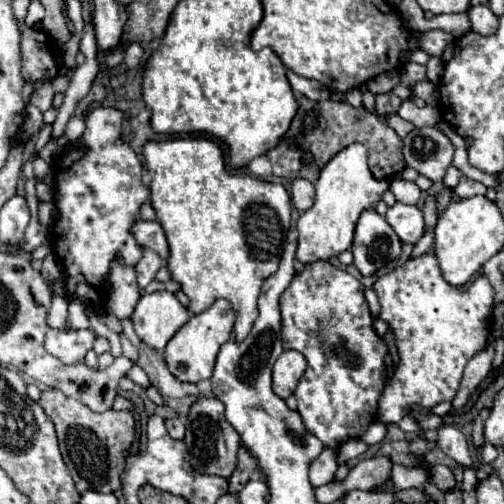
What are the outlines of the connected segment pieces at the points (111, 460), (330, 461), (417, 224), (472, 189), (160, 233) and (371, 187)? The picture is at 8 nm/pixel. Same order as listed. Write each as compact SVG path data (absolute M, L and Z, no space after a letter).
M48 390L40 396L40 406L46 416L54 422L62 458L72 474L72 480L80 492L116 492L122 488L122 466L126 464L124 456L136 436L134 412L116 412L106 410L102 414L92 412L82 402L64 396L60 390Z
M326 448L326 450L316 458L314 466L310 468L310 482L312 482L312 486L322 486L322 484L330 482L330 480L334 478L336 468L338 468L338 466L336 466L336 452Z
M396 202L384 218L404 244L416 244L424 234L424 214L416 206Z
M462 178L460 184L454 188L454 192L464 198L464 196L476 196L476 194L486 194L486 186L476 182L476 180L468 180L468 178Z
M136 220L132 224L132 236L136 238L136 242L142 246L142 248L150 248L154 252L158 252L162 258L168 258L168 242L166 242L166 236L164 236L164 230L162 226L154 220L154 222L148 222L148 220Z
M354 142L340 150L320 172L316 180L316 202L310 210L302 212L298 220L298 252L296 258L304 264L318 258L332 258L348 250L354 240L356 220L364 210L374 210L382 194L388 190L386 180L372 176L368 168L368 150L366 146Z

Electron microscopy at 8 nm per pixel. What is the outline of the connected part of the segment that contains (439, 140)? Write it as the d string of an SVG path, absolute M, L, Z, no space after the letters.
M414 128L402 138L402 152L406 166L432 182L442 182L446 168L452 164L454 146L436 128Z

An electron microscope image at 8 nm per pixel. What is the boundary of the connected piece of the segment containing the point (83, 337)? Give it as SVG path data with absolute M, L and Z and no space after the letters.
M48 330L46 350L64 364L78 364L92 348L96 334L92 330Z

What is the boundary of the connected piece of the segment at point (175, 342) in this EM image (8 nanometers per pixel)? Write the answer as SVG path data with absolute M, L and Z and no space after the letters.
M218 300L208 310L192 316L166 344L164 360L170 374L178 382L198 384L200 380L208 380L212 376L212 368L220 346L228 342L232 336L232 326L234 326L234 312L226 300Z

